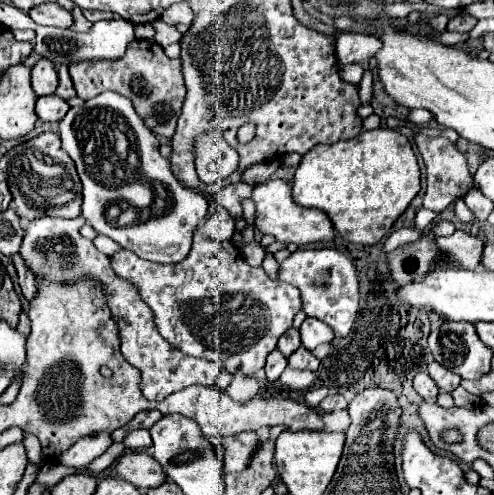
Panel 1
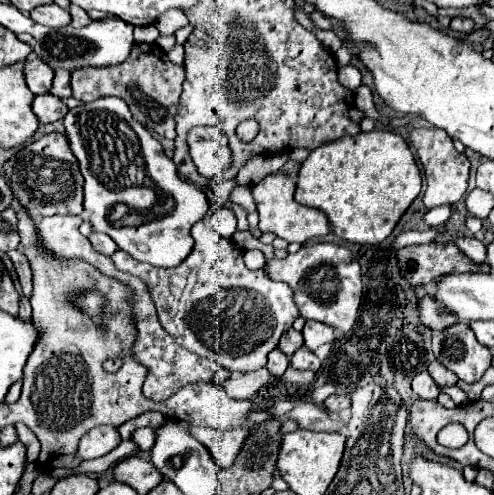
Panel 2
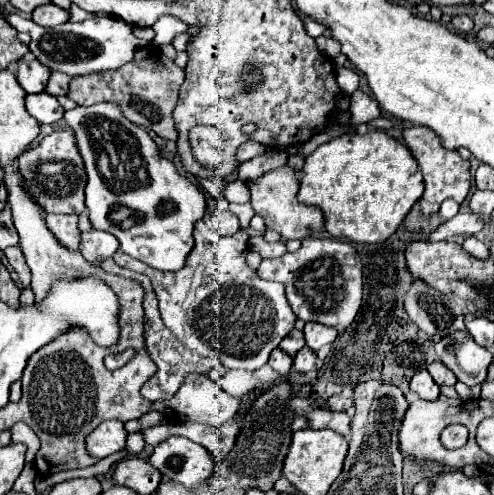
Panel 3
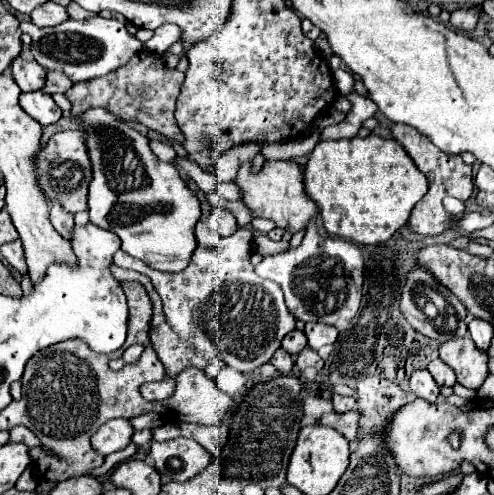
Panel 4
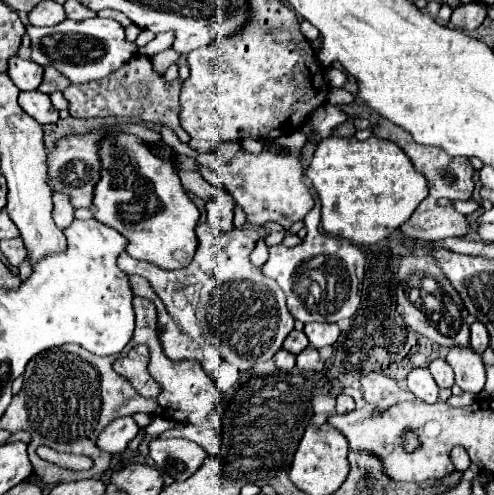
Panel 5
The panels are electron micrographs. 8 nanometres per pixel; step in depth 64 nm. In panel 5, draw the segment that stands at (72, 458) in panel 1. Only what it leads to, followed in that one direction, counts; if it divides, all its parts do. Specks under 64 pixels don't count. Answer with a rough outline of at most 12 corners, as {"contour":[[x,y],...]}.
{"contour":[[132,418],[112,420],[96,444],[104,452],[124,452],[138,434]]}

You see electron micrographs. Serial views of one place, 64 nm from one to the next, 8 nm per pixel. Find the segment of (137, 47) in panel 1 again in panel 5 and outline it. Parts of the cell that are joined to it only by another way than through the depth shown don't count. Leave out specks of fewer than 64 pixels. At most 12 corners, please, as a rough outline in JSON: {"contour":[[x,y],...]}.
{"contour":[[136,54],[62,94],[70,116],[120,116],[190,136],[178,122],[182,80]]}

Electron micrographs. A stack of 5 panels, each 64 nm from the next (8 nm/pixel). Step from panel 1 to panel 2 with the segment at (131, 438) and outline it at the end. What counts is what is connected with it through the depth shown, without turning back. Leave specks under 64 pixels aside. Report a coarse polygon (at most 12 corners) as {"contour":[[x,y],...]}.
{"contour":[[136,428],[132,442],[140,450],[154,444],[154,428]]}

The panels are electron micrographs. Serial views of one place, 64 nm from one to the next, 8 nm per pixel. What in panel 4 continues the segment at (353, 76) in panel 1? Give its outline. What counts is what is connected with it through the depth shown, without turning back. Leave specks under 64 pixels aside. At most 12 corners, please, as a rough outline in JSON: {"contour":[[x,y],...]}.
{"contour":[[346,70],[334,72],[334,84],[344,96],[354,90],[354,78]]}

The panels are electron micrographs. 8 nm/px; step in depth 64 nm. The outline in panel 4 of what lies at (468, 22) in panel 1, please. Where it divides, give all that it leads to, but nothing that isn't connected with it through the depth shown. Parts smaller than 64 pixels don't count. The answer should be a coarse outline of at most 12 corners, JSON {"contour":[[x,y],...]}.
{"contour":[[474,10],[452,12],[450,24],[464,32],[478,22]]}

